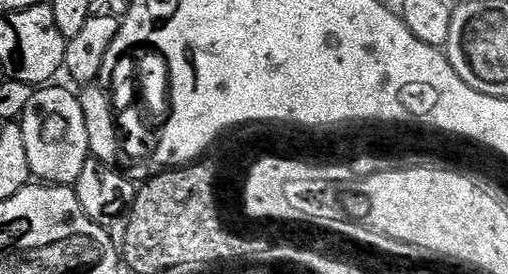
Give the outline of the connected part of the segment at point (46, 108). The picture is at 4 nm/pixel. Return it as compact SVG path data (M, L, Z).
M47 84L35 89L28 108L24 108L20 125L28 151L30 173L39 183L52 186L77 187L80 172L89 160L88 131L84 128L84 112L80 112L78 94L59 84Z

